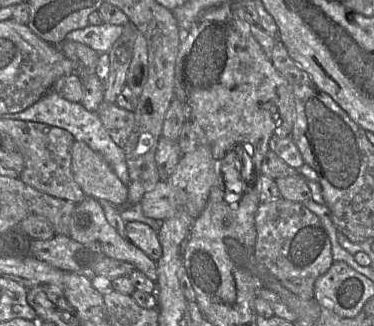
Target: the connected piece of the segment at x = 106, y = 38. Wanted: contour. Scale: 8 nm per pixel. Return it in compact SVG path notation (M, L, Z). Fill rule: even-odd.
M102 23L101 25L88 25L85 28L69 32L65 39L85 44L95 51L108 53L114 42L124 30L122 25Z

